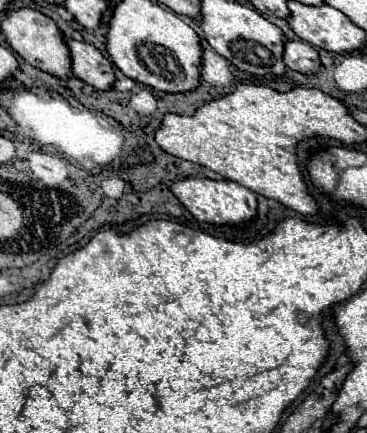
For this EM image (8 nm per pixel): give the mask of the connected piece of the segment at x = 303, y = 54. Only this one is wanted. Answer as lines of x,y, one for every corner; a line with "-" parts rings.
286,41
284,63
288,69
304,73
304,75
318,73
322,69
318,51
310,43
304,43
304,41

